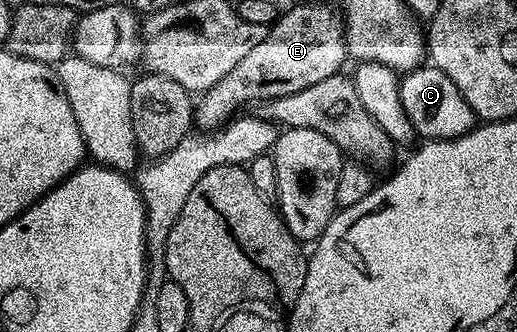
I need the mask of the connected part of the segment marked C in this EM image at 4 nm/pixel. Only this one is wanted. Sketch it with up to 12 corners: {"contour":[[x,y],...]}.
{"contour":[[443,70],[401,76],[403,110],[418,137],[454,140],[477,115]]}

